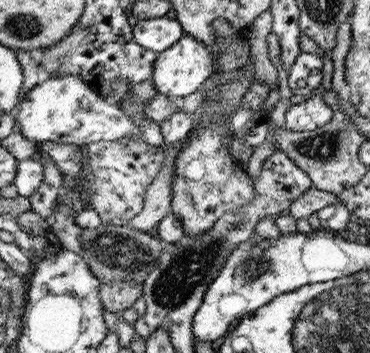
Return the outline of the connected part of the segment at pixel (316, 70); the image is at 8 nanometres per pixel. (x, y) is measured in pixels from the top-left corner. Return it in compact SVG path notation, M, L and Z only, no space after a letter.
M299 53L296 63L291 67L288 86L293 94L310 95L324 78L322 58L313 53Z

